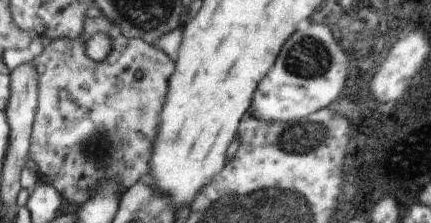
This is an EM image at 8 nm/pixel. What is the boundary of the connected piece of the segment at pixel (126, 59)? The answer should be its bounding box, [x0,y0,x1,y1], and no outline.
[29,16,175,204]

